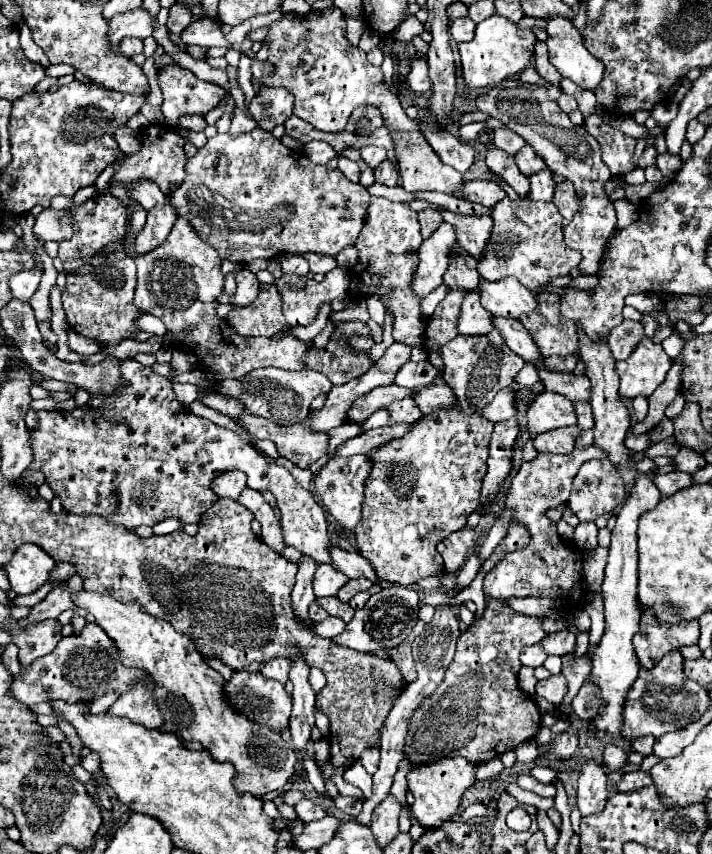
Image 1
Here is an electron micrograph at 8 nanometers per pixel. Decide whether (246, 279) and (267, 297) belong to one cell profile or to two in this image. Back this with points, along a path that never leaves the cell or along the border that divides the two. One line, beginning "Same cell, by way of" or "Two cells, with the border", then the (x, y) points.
Two cells, with the border (235, 307), (251, 304), (256, 299), (261, 284)

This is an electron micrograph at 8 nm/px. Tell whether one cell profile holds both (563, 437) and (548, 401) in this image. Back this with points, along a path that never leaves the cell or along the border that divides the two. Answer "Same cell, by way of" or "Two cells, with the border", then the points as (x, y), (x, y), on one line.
Two cells, with the border (536, 436), (543, 434), (544, 432), (554, 431), (558, 428), (565, 428), (568, 426), (577, 425)

